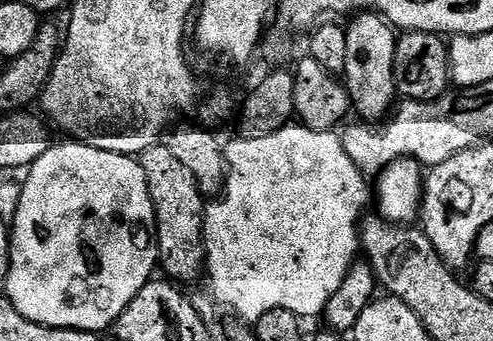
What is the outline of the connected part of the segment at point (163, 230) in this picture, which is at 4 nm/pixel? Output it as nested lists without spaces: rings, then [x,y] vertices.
[[[164,145],[147,149],[139,156],[143,173],[147,173],[147,185],[157,218],[157,254],[160,266],[170,280],[189,283],[202,278],[205,269],[205,208],[206,196],[197,187],[195,177],[183,161],[177,160]]]

